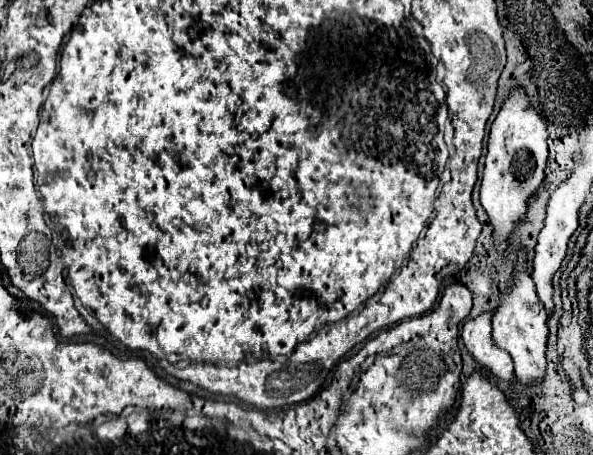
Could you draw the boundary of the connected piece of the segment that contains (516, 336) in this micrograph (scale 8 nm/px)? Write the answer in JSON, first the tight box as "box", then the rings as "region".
{"box":[492,250,548,386],"region":[[[520,250],[520,264],[514,278],[514,286],[502,296],[502,304],[498,306],[496,314],[492,316],[492,340],[498,348],[506,350],[514,360],[514,374],[520,384],[534,386],[544,382],[546,374],[546,340],[548,340],[548,314],[540,298],[536,296],[536,288],[532,278],[524,268],[524,252]]]}

